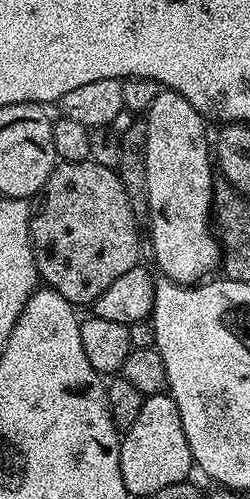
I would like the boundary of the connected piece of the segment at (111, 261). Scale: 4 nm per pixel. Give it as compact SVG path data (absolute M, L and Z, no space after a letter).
M90 158L81 162L56 163L37 197L37 203L31 214L31 249L35 251L39 279L71 305L94 305L95 299L114 280L140 263L139 232L135 229L137 217L129 206L125 186L116 169L98 165Z

